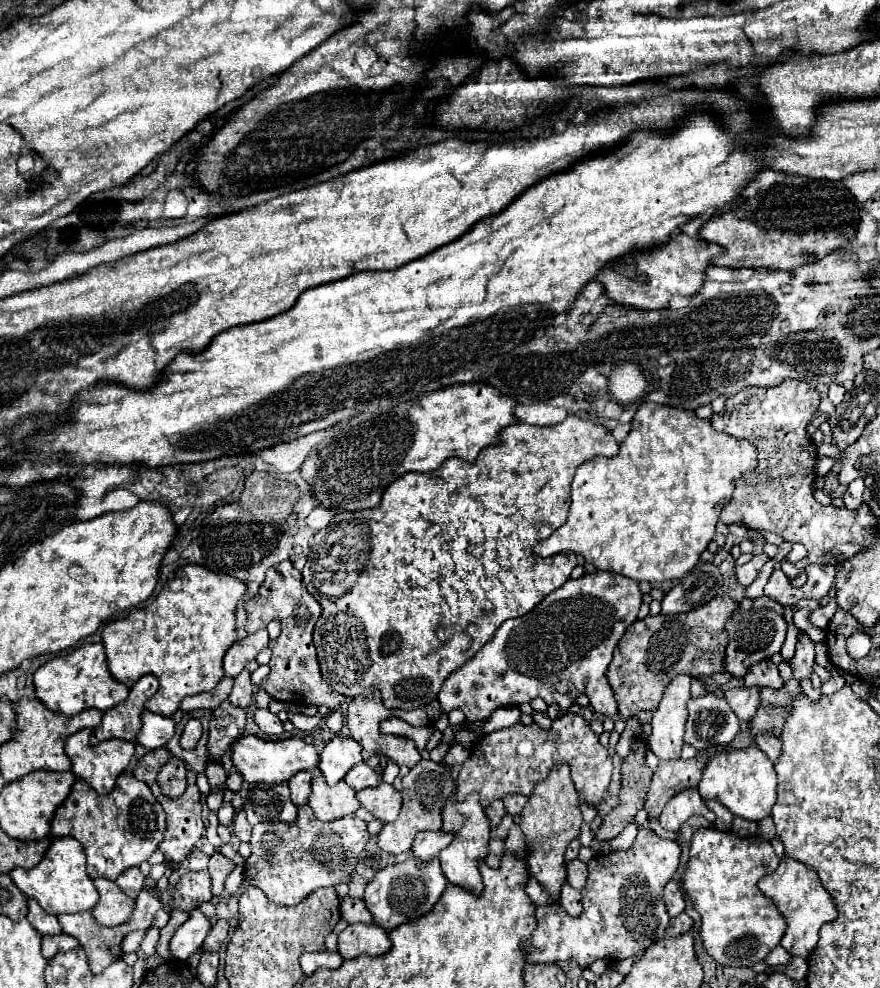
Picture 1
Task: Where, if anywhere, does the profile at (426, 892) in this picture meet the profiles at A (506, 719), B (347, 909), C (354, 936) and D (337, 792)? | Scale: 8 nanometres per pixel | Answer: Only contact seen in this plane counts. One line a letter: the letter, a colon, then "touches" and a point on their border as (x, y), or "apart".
A: apart
B: touches (368, 910)
C: touches (380, 926)
D: apart

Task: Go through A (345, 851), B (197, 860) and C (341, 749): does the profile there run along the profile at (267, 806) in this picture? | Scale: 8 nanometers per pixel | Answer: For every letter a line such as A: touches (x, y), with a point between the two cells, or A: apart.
A: touches (279, 821)
B: apart
C: apart

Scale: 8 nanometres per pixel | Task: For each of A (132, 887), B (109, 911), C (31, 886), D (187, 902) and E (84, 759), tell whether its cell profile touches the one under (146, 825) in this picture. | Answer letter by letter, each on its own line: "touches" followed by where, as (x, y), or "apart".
A: touches (125, 870)
B: touches (104, 878)
C: touches (82, 850)
D: apart
E: touches (94, 788)

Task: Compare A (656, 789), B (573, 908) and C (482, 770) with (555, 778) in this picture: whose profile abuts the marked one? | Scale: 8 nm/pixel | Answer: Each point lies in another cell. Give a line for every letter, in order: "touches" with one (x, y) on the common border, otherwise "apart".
A: apart
B: touches (560, 890)
C: touches (551, 770)

